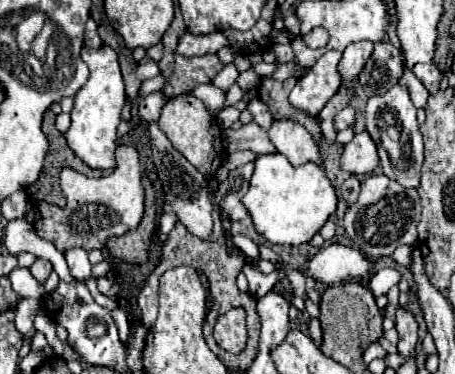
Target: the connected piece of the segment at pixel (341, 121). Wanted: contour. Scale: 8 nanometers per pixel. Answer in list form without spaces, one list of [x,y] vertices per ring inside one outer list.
[[[345,107],[341,113],[335,115],[335,129],[337,129],[337,131],[347,129],[349,125],[353,125],[353,119],[355,119],[355,109]]]

